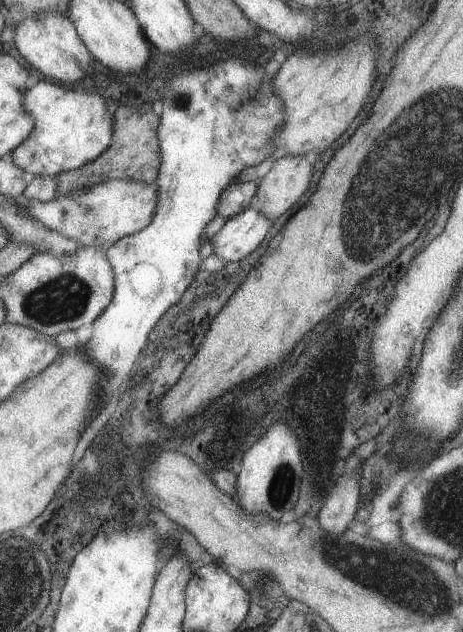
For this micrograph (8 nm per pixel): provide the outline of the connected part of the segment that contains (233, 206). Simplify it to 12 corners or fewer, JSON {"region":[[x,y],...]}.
{"region":[[232,180],[218,196],[215,216],[224,220],[250,207],[252,182]]}

